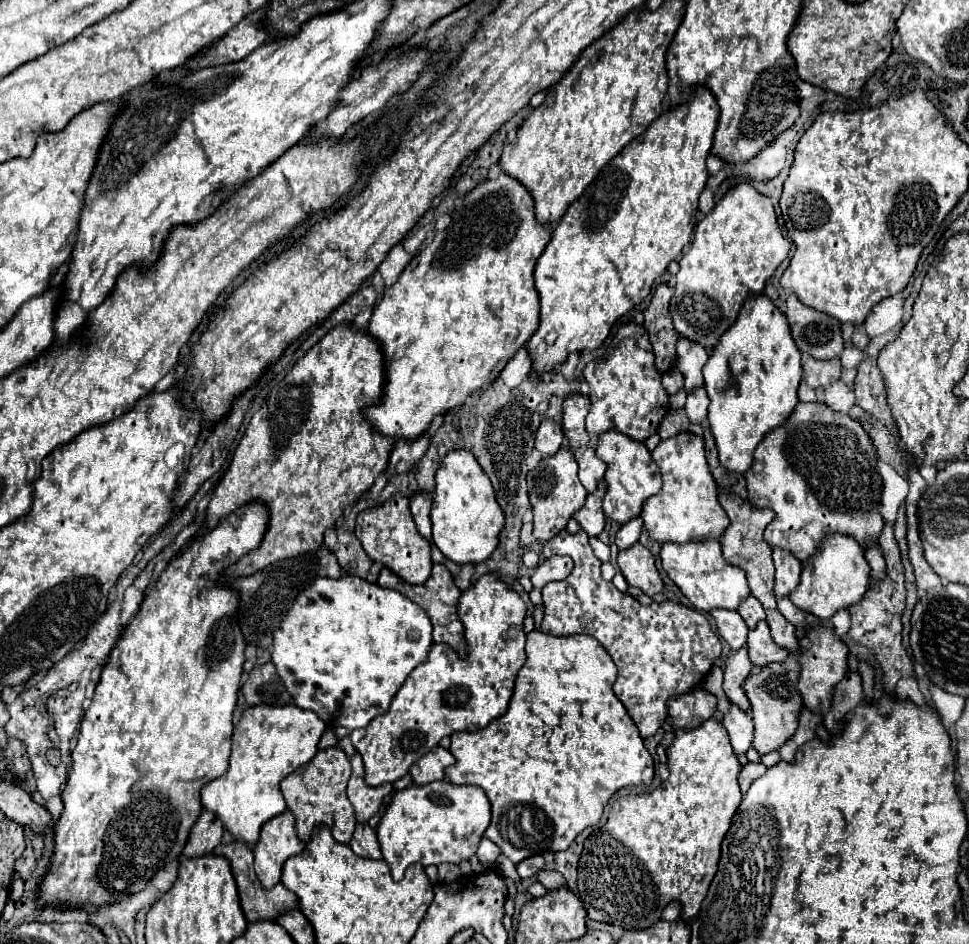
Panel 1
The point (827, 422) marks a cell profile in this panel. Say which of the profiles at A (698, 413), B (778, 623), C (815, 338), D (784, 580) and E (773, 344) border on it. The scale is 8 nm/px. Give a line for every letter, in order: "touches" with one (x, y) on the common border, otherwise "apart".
A: apart
B: touches (768, 523)
C: apart
D: touches (788, 550)
E: touches (764, 436)

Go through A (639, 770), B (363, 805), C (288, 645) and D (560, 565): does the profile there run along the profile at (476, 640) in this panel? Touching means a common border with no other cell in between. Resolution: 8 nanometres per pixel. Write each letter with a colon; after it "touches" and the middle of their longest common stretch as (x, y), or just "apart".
A: touches (510, 697)
B: touches (363, 772)
C: touches (396, 691)
D: apart

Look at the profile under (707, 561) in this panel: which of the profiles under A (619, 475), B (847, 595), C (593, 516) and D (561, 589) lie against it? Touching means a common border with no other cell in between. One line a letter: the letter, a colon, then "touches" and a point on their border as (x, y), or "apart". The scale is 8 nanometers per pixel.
A: apart
B: apart
C: apart
D: touches (697, 610)

